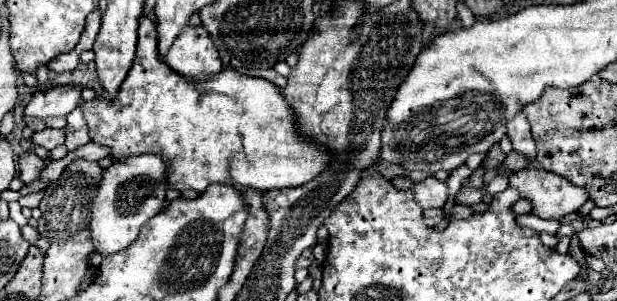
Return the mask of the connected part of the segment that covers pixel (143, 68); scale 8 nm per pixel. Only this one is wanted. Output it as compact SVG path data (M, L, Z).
M142 18L138 30L138 52L134 64L122 82L116 98L96 96L80 104L84 120L88 124L90 140L108 146L110 158L130 158L134 154L160 154L166 164L166 182L176 190L198 190L204 192L210 184L240 184L256 190L274 190L300 186L318 176L330 162L330 154L318 148L314 142L304 140L294 122L294 114L280 90L254 76L238 74L232 68L224 68L216 78L206 82L184 80L178 72L172 72L158 54L156 20Z

